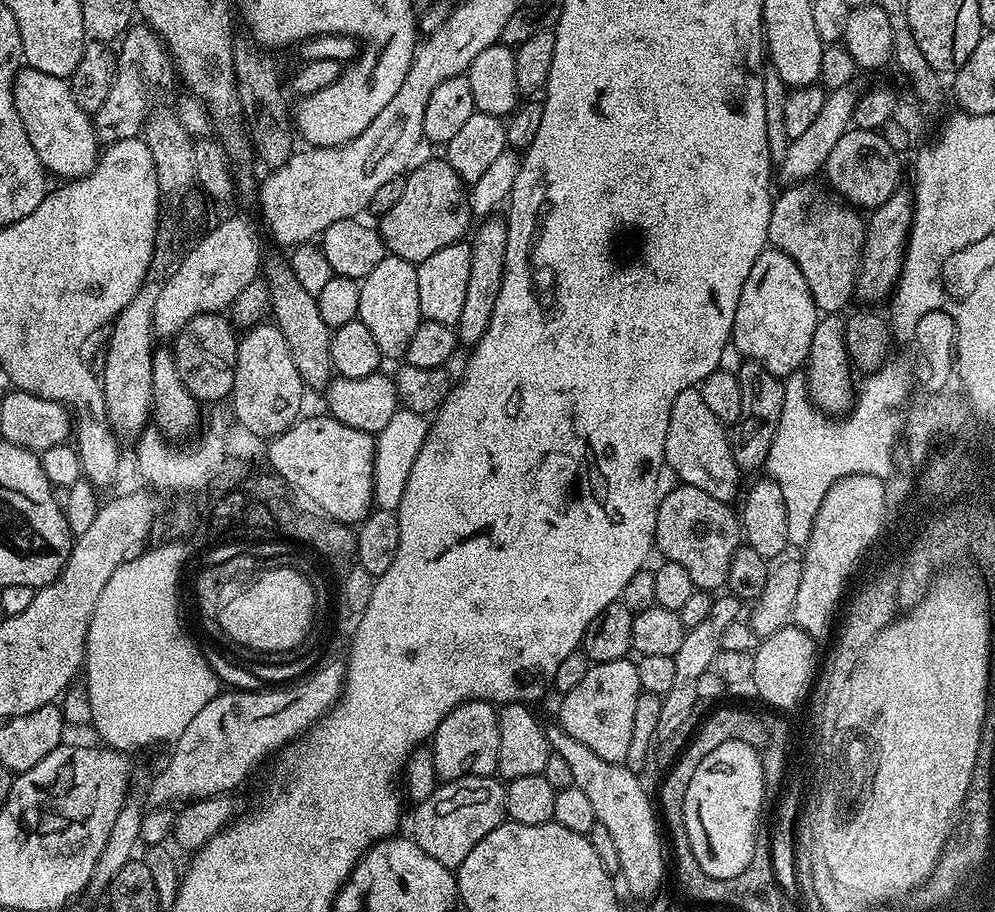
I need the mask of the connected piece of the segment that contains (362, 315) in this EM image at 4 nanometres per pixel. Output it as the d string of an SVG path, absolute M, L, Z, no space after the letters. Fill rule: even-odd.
M385 254L382 262L370 270L364 279L359 281L361 301L358 302L358 319L364 323L366 330L374 334L374 342L378 342L381 357L392 360L407 357L410 338L414 338L414 330L422 323L418 306L418 274L416 265L402 258Z

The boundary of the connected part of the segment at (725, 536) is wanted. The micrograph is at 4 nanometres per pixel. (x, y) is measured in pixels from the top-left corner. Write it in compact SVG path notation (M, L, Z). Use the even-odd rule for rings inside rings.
M683 482L673 492L663 493L658 506L656 519L656 543L658 552L664 555L663 559L669 564L682 566L690 574L693 585L700 590L720 590L727 585L728 571L732 555L742 546L742 520L723 504L719 495L707 492L705 488L696 488L692 484Z

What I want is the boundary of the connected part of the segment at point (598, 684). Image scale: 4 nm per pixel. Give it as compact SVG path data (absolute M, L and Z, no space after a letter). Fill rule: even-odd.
M631 659L592 664L586 678L574 690L563 693L559 727L578 738L578 742L590 746L606 762L624 764L630 750L630 734L634 734L634 706L638 706L640 694L638 670Z

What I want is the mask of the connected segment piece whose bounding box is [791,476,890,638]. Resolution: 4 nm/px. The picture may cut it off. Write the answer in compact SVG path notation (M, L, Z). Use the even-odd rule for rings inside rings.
M848 476L838 481L826 494L826 498L822 498L822 506L810 530L810 538L802 548L802 583L798 589L798 599L794 601L791 619L795 627L813 638L820 638L827 630L840 604L840 595L844 592L848 575L855 570L864 551L873 543L872 548L885 531L889 505L885 481L879 476Z

